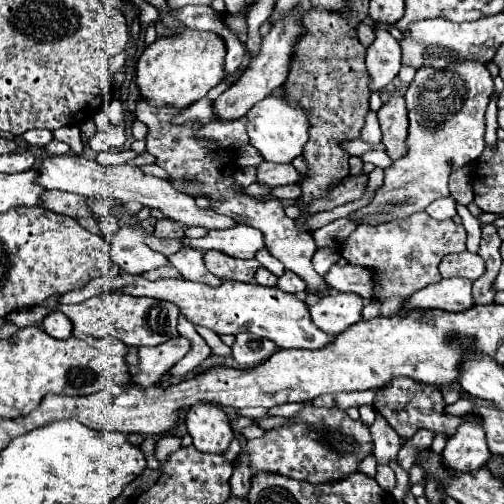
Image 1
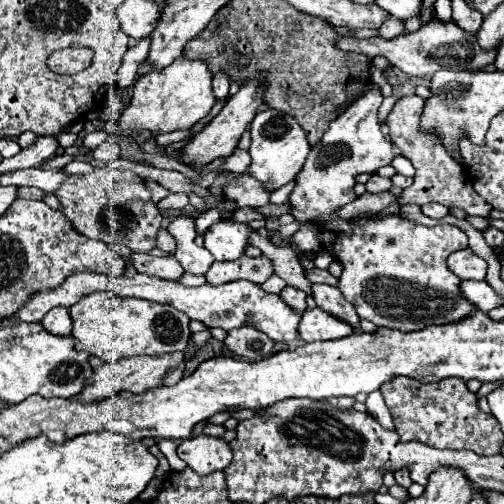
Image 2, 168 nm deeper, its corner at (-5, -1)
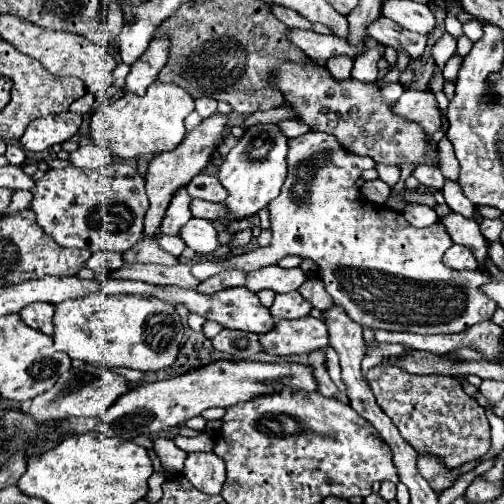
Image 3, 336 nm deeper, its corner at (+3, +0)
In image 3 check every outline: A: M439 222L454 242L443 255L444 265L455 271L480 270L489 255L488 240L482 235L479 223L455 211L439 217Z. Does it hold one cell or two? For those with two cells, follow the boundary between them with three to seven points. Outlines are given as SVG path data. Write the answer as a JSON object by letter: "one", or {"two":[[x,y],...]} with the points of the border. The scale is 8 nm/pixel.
{"A":{"two":[[454,244],[459,243],[465,246],[476,259],[480,268]]}}

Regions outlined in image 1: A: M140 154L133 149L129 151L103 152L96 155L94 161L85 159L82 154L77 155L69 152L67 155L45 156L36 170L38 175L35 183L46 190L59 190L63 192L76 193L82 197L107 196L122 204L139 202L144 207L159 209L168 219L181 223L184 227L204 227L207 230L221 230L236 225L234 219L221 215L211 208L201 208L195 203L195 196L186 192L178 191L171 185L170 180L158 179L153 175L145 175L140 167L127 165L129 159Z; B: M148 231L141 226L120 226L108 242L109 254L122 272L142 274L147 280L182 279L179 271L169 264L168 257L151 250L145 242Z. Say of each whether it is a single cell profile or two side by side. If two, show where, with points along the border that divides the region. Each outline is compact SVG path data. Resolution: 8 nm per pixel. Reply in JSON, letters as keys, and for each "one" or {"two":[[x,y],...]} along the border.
{"A":{"two":[[94,160],[107,166],[126,164]]},"B":{"two":[[169,264],[146,270],[142,274]]}}

